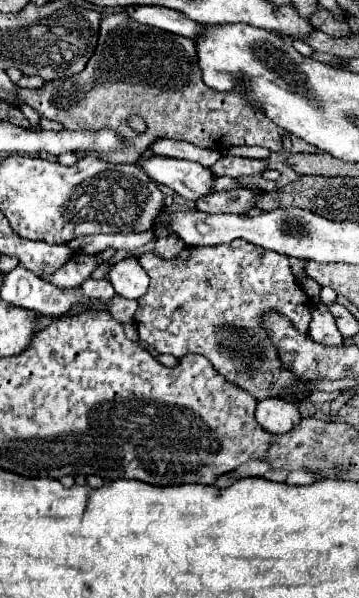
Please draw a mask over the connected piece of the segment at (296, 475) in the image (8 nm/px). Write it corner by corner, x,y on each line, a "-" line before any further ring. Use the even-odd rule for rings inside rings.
295,470
289,472
287,476
287,484
297,484
297,486
305,486
305,484
313,484
317,480
321,480
323,476
315,476
313,472
305,472
305,470

